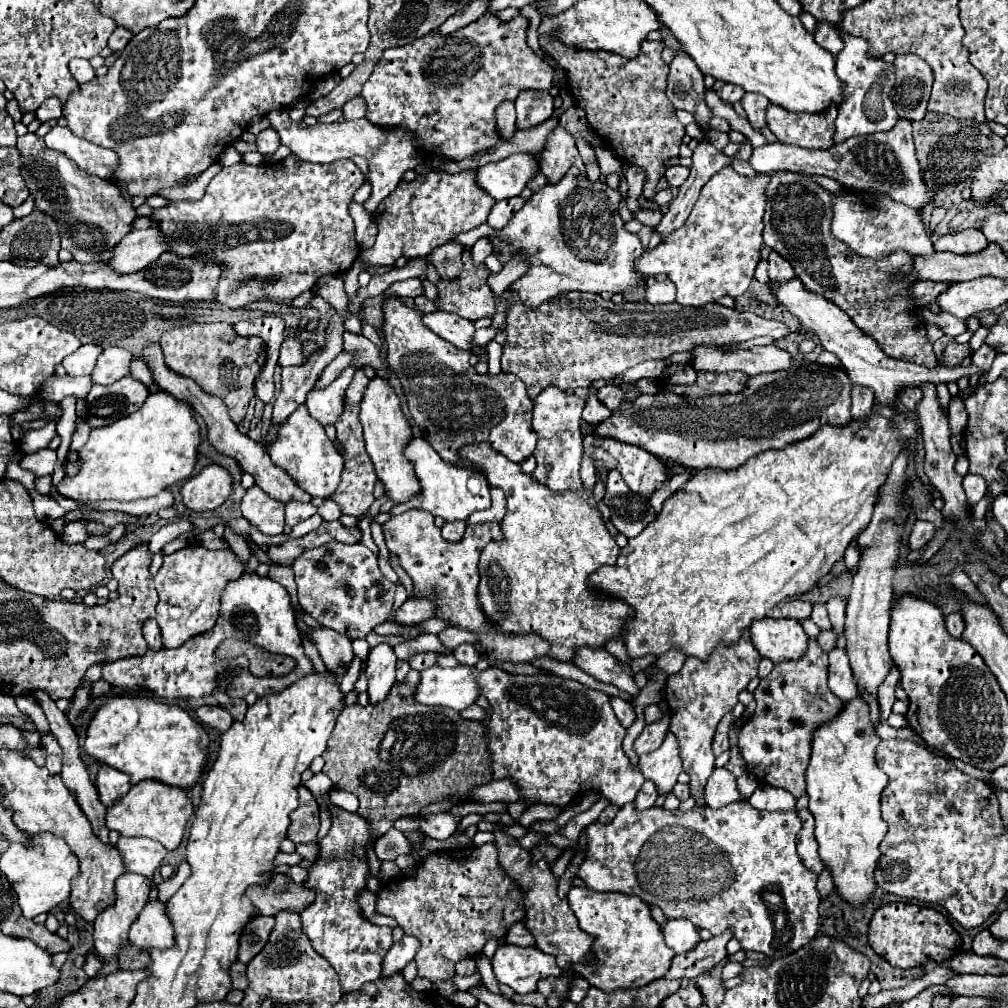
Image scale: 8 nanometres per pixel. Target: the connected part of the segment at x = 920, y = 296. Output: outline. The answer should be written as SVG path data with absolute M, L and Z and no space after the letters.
M918 280L912 284L912 292L916 302L920 302L922 306L930 304L934 298L938 298L940 292L948 290L950 284L940 284L940 282L928 282L928 280Z

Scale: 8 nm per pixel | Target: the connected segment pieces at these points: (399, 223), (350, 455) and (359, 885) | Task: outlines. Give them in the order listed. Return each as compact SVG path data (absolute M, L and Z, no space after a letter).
M464 170L458 174L430 172L416 176L412 182L400 182L396 190L380 202L374 214L378 226L376 244L362 250L360 258L372 266L394 266L400 256L418 258L430 254L436 246L452 242L460 232L484 224L494 202L476 186L474 178L474 170Z
M360 404L346 406L342 416L338 418L338 422L334 424L336 426L336 440L340 442L340 454L344 456L344 470L342 470L342 480L330 498L340 506L342 514L348 514L348 516L362 516L370 508L370 504L374 502L372 490L376 484L376 474L372 470L372 462L370 462L366 448L364 448L358 412L360 412Z
M330 804L332 828L320 842L320 856L314 866L310 866L310 876L304 882L316 892L316 902L306 908L300 918L304 924L304 934L312 942L312 948L324 956L340 976L342 990L354 992L362 984L380 978L380 966L386 952L392 948L392 928L376 926L368 922L358 906L358 892L366 888L368 860L364 846L368 838L368 822L358 814L340 810Z

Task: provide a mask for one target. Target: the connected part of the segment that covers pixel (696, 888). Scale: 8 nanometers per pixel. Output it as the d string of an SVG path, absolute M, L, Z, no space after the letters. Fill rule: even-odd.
M738 800L732 802L730 806L724 806L720 810L712 810L712 808L704 808L704 810L688 810L688 812L680 812L680 810L664 810L664 808L648 808L644 812L638 812L634 802L626 804L620 808L620 812L616 814L616 818L610 824L600 824L594 822L590 824L586 830L586 838L588 838L588 854L586 860L582 862L578 874L580 878L586 882L588 888L596 890L596 892L622 892L622 894L634 894L638 898L642 898L646 904L654 904L658 906L666 918L686 918L690 920L696 928L706 928L710 930L714 936L722 934L726 928L732 928L734 936L742 942L744 950L756 950L762 952L764 956L776 960L782 956L788 956L796 950L800 950L802 946L806 946L818 930L818 906L820 906L820 894L816 890L816 880L818 876L812 874L802 862L800 856L796 854L796 834L800 832L800 816L790 810L790 812L764 812L764 810L756 810L752 808L746 800ZM774 914L784 914L786 916L786 924L782 930L776 930L774 926Z

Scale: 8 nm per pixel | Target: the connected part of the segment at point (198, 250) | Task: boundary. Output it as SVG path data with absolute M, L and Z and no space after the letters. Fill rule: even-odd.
M288 156L282 162L274 162L274 164L266 162L266 164L260 164L260 166L250 166L250 164L238 162L230 168L222 168L222 172L212 178L212 182L210 182L210 186L208 186L202 200L198 200L198 202L170 202L166 208L154 210L152 218L158 220L160 230L164 230L164 234L168 234L168 238L172 238L172 252L176 252L176 254L200 254L200 258L208 258L208 260L216 260L216 262L226 264L226 274L224 274L224 278L220 278L220 290L218 290L218 298L216 298L216 302L220 302L222 306L240 308L244 304L256 302L260 296L270 296L276 302L284 304L284 302L300 296L304 290L312 290L320 276L344 274L352 266L352 262L356 260L360 250L358 250L358 244L354 240L354 220L348 214L348 204L352 202L352 196L360 188L362 182L364 182L364 174L358 170L358 166L352 160L338 160L338 162L332 162L332 164L310 164L310 162L300 162L300 158ZM268 276L276 276L276 282L272 286L258 282L258 280L268 278ZM244 278L258 278L258 280L250 280L242 288L236 288L236 284L242 282Z

